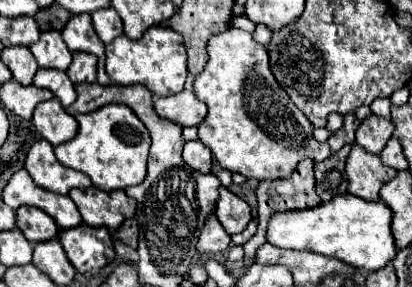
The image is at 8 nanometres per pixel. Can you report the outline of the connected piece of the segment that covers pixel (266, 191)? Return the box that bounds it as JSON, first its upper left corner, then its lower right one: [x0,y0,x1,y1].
[244,159,320,267]

